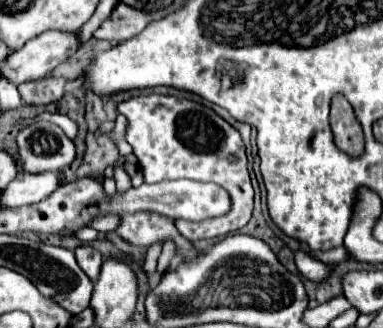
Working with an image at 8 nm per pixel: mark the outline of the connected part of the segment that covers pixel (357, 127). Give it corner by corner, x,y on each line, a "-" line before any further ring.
341,94
331,100
331,130
335,136
335,144
339,150
359,156
363,152
363,130
361,124

